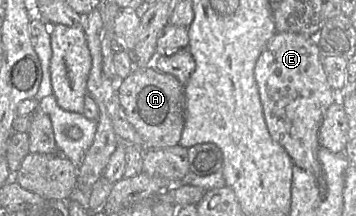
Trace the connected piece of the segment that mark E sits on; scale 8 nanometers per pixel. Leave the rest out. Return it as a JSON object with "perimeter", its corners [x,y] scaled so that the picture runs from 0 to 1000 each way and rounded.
{"perimeter":[[[775,148],[716,296],[713,356],[764,644],[806,699],[829,769],[885,824],[902,907],[916,907],[919,852],[893,727],[896,611],[916,514],[949,463],[949,435],[921,384],[904,269],[885,176]]]}

